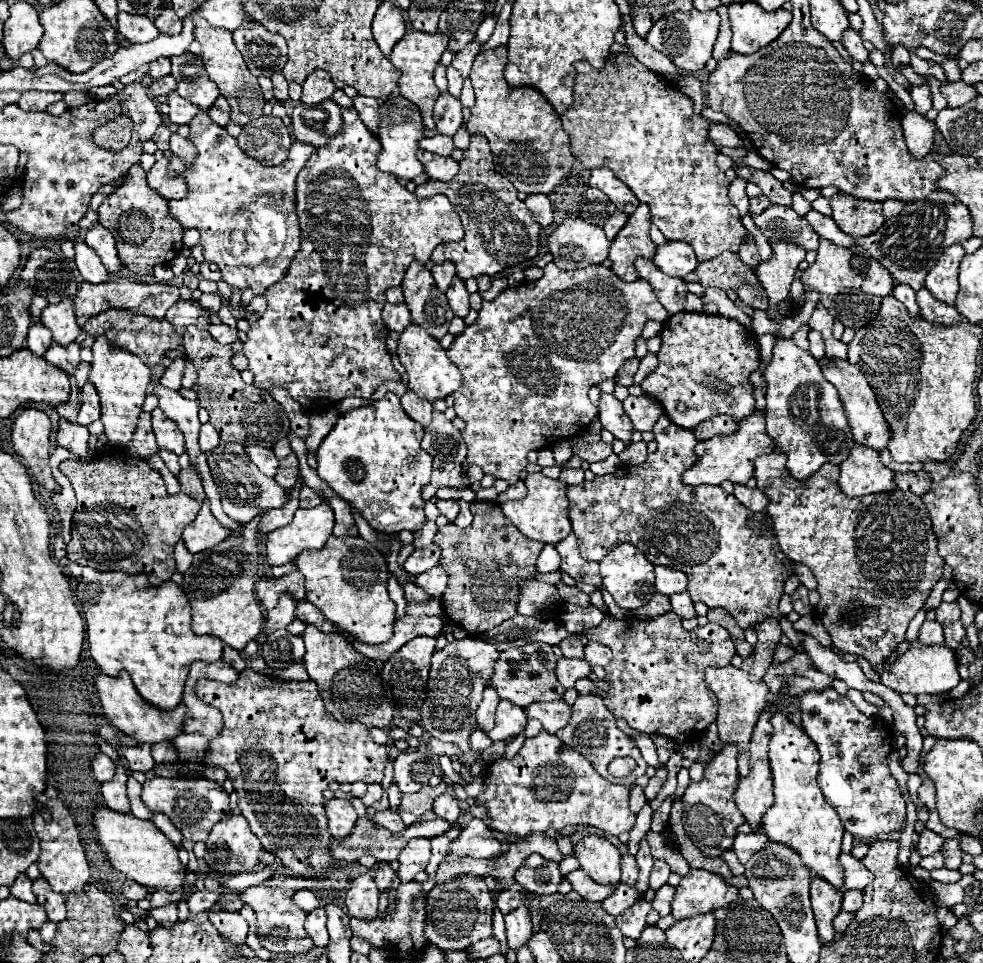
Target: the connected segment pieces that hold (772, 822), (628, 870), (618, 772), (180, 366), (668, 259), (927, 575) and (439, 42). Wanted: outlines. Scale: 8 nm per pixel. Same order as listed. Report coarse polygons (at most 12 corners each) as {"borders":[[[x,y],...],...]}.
{"borders":[[[772,710],[772,842],[842,888],[844,826],[816,782],[820,754]],[[622,856],[622,882],[636,888],[636,856]],[[631,757],[608,764],[612,776],[628,776],[636,767]],[[178,356],[164,370],[160,384],[180,390],[186,358]],[[684,242],[658,246],[654,262],[662,272],[684,278],[698,266]],[[756,458],[840,652],[880,666],[942,578],[926,504]],[[414,30],[390,54],[402,70],[400,94],[436,126],[440,94],[432,72],[448,46],[444,34]]]}

